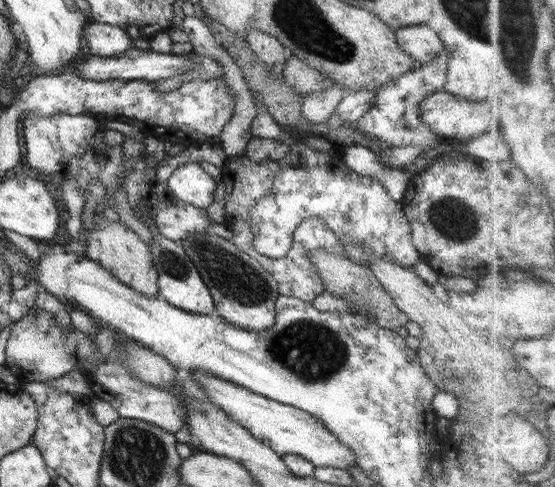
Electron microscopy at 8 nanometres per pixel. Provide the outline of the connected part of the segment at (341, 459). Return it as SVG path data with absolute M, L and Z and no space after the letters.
M190 370L191 378L205 388L206 397L210 399L210 402L222 409L240 426L250 431L254 438L266 443L266 446L270 446L280 456L294 454L308 460L315 468L328 467L348 470L357 466L357 455L350 447L338 440L336 435L326 429L320 419L304 410L294 408L294 406L269 400L245 387L203 373L198 370Z

